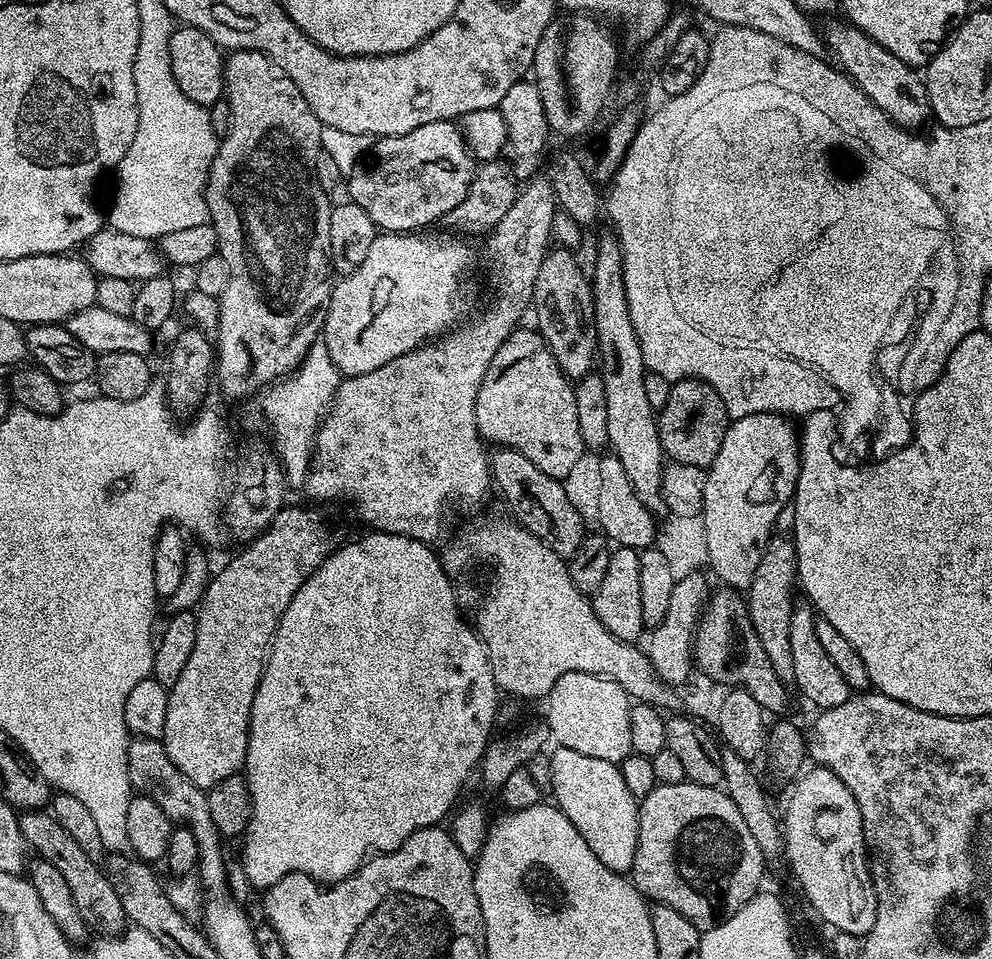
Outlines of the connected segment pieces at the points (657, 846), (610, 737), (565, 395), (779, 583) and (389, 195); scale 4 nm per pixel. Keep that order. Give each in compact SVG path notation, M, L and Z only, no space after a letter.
M683 782L678 785L657 784L656 787L646 794L644 799L639 801L639 805L638 850L634 854L634 866L630 873L630 879L638 891L651 901L652 904L671 906L673 910L678 910L678 914L682 914L682 918L690 918L690 922L694 922L694 926L700 929L701 933L706 933L714 926L726 922L726 918L730 918L739 908L746 906L746 902L750 902L750 898L761 891L762 884L760 884L760 879L764 876L766 859L762 850L758 848L755 838L750 834L745 819L739 814L738 806L734 806L734 802L731 801L728 793L724 790L721 790L719 787L707 788L701 784L691 782Z
M582 671L562 674L548 693L546 703L544 719L548 723L551 739L559 747L575 750L590 758L600 758L611 764L621 763L633 753L629 712L632 699L613 680Z
M517 327L516 331L498 346L498 354L482 378L482 386L476 399L476 425L480 439L492 446L513 448L518 454L530 458L542 474L550 474L555 480L563 481L575 466L580 456L586 452L582 434L579 433L577 407L573 381L569 380L558 366L554 354L550 354L544 337L531 327Z
M776 534L769 540L762 562L758 562L758 570L754 570L754 582L750 582L746 589L746 601L749 620L758 634L758 642L762 642L762 650L766 650L766 658L770 658L774 674L778 674L780 680L792 682L794 658L790 654L790 618L794 607L792 595L798 592L798 577L796 545L787 535L784 536Z
M439 120L438 122L426 122L426 126L418 126L418 130L410 130L410 134L398 134L397 136L382 136L375 141L375 144L368 152L366 159L356 165L351 175L347 177L346 188L348 184L348 192L351 203L362 206L362 210L366 210L366 214L370 214L370 218L376 223L377 229L384 232L402 232L405 234L415 233L417 230L424 230L427 224L443 221L446 214L450 214L450 210L454 210L454 206L458 206L458 202L462 202L462 198L466 198L468 187L474 175L474 161L468 152L468 147L464 145L464 139L460 133L459 127L451 120Z

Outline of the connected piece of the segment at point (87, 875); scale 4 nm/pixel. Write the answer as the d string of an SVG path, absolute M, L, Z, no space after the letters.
M24 810L19 813L19 817L25 845L30 846L35 855L46 858L46 862L52 863L62 873L62 879L70 885L74 906L78 906L78 914L82 914L84 923L88 925L89 929L100 936L114 936L123 932L126 927L126 917L122 910L122 902L118 899L118 894L114 894L114 886L108 880L107 871L97 861L92 860L90 854L86 854L86 850L82 850L82 846L78 846L78 842L74 842L74 838L70 838L70 834L66 834L66 830L62 830L62 826L56 821L56 817L52 815L51 811Z

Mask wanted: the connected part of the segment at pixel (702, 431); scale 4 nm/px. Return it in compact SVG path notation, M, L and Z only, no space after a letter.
M677 380L671 385L666 404L658 411L658 423L664 454L671 463L707 469L718 458L730 417L714 386L701 380Z

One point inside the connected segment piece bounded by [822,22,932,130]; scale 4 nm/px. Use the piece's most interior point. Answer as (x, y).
(894, 86)

